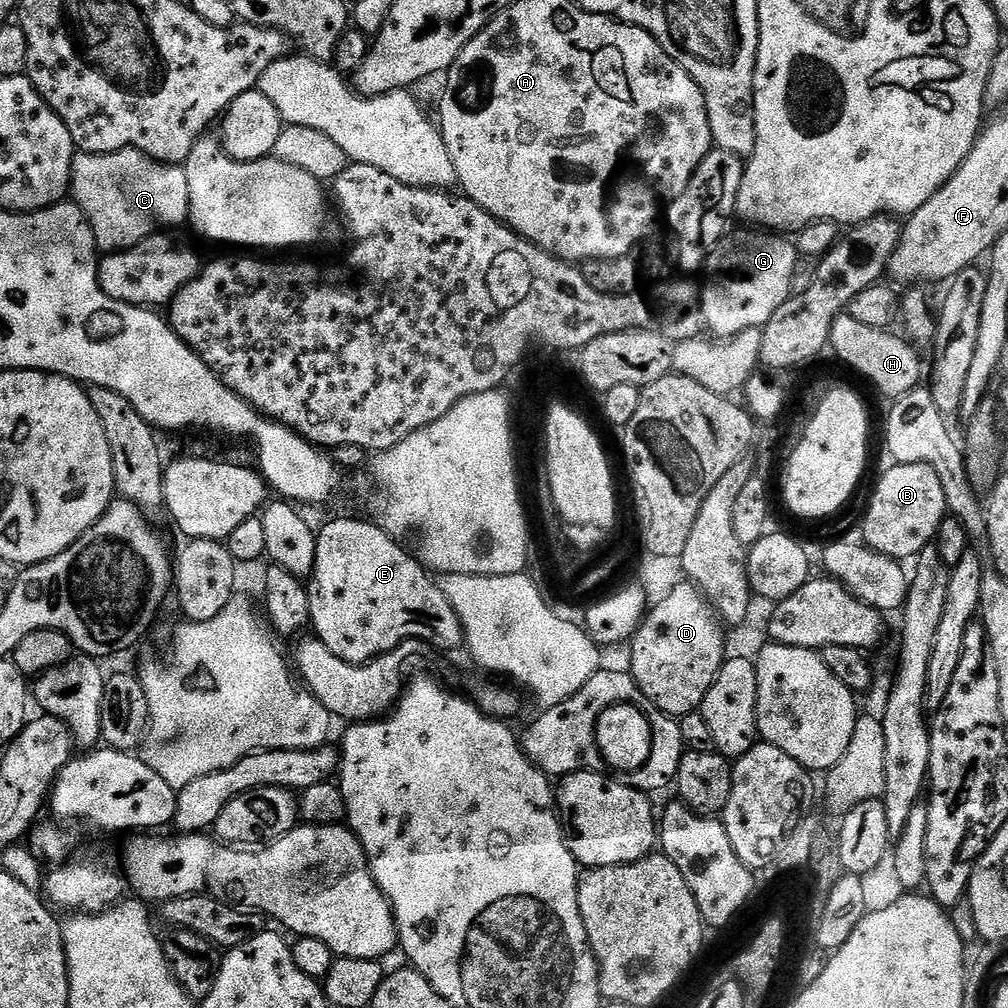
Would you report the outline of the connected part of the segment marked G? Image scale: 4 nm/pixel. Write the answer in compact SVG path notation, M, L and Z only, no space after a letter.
M745 229L725 235L705 260L704 270L710 278L705 285L701 285L698 310L705 329L708 328L714 334L712 336L720 340L731 339L744 330L763 328L778 307L791 296L794 270L800 263L800 255L793 241L766 230Z

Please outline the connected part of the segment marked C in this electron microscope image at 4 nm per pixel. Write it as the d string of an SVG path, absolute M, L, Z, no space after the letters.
M123 148L110 154L80 154L72 161L72 186L70 189L71 199L86 214L86 218L92 227L92 233L96 239L96 247L101 253L111 254L122 252L126 248L135 248L148 236L163 233L165 230L176 230L180 223L188 220L188 207L190 206L190 186L186 186L186 174L183 167L174 164L159 164L146 154L142 154L133 148Z

